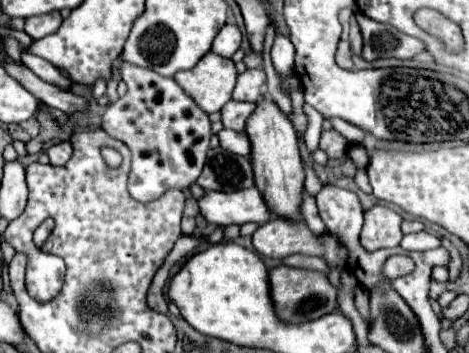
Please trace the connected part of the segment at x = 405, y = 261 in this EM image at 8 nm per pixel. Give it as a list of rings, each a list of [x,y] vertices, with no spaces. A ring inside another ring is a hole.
[[[391,255],[383,267],[383,273],[411,273],[413,261],[407,255]]]

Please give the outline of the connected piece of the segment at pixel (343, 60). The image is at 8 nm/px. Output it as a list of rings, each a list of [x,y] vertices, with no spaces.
[[[339,41],[337,47],[337,65],[341,65],[343,69],[353,69],[353,59],[351,59],[351,49],[349,49],[349,41]]]

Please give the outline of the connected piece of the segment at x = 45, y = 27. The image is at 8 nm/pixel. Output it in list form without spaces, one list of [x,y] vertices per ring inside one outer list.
[[[57,11],[47,13],[47,15],[37,15],[37,17],[29,17],[25,21],[25,33],[31,39],[41,39],[49,33],[55,33],[55,29],[61,25],[61,15]]]

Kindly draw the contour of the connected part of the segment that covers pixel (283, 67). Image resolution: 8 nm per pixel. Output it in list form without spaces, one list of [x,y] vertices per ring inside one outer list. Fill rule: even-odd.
[[[283,35],[275,37],[273,49],[271,49],[271,61],[273,61],[273,67],[279,73],[281,81],[287,81],[293,75],[295,49],[293,49],[293,43],[287,37],[283,37]]]

